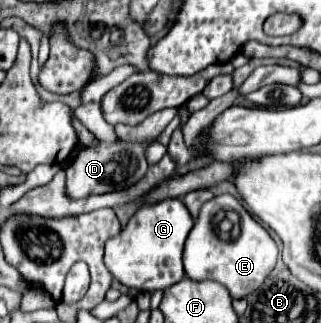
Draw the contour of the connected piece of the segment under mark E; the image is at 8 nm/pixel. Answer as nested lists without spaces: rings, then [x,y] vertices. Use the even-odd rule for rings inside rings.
[[[222,194],[212,198],[202,206],[202,212],[194,224],[194,228],[188,234],[186,246],[184,246],[184,270],[190,280],[214,280],[228,288],[232,298],[246,298],[254,290],[262,286],[262,282],[270,276],[270,272],[276,266],[278,258],[278,246],[268,234],[268,230],[258,224],[242,206],[242,202],[236,196]],[[220,210],[234,210],[240,214],[240,226],[242,232],[236,242],[222,242],[214,234],[214,216]]]

